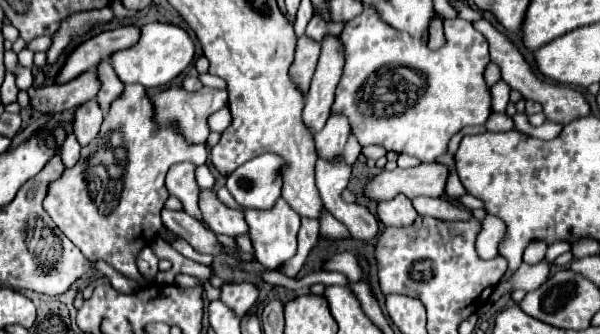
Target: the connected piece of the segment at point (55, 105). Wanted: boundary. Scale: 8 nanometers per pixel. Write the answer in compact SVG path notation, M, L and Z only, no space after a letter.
M90 70L80 74L78 78L66 84L54 84L44 88L30 88L30 104L42 114L58 114L68 108L80 106L88 102L88 98L96 98L98 94L98 72Z

